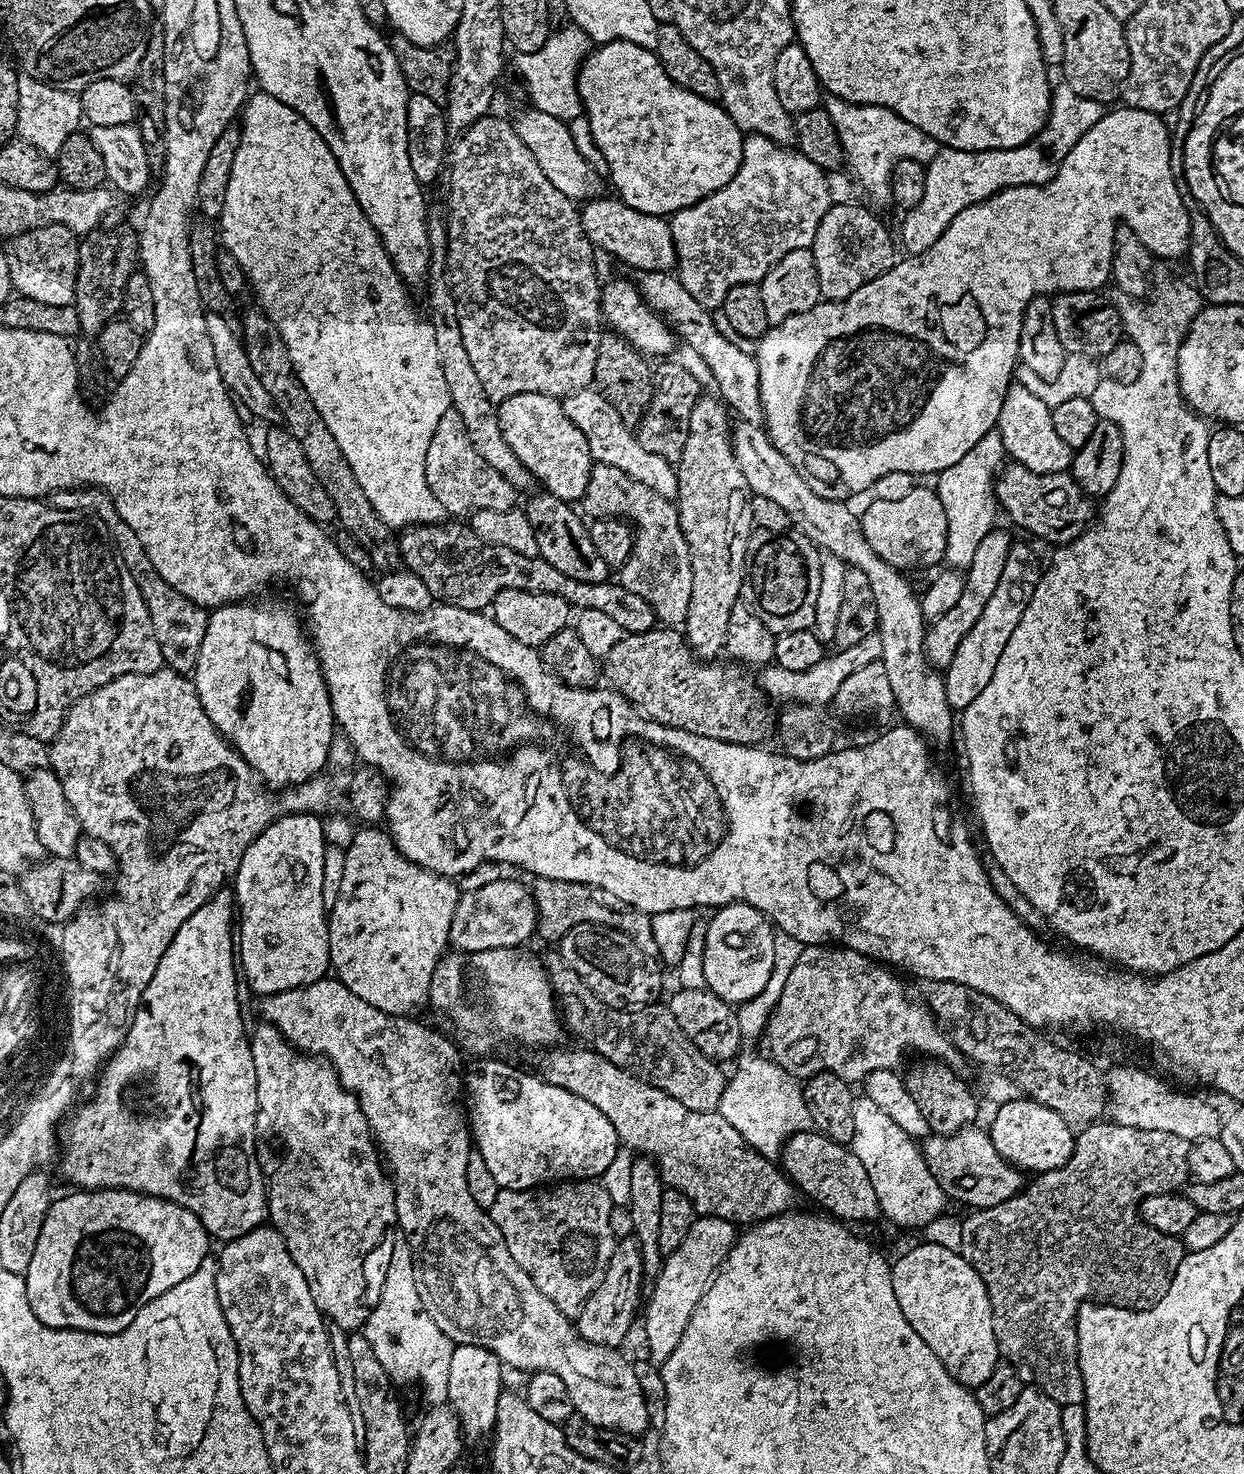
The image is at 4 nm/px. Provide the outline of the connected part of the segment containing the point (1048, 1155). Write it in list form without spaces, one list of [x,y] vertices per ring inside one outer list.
[[[1035,1098],[1023,1099],[1005,1099],[1005,1104],[997,1110],[996,1117],[992,1120],[992,1128],[987,1129],[994,1148],[998,1150],[998,1154],[1002,1154],[1005,1162],[1024,1174],[1039,1174],[1066,1166],[1076,1148],[1074,1128],[1072,1132],[1071,1126],[1064,1121],[1063,1114],[1055,1112],[1055,1107],[1042,1104]]]

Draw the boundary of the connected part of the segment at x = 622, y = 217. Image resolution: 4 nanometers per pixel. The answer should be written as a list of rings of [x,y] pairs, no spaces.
[[[597,198],[579,209],[580,224],[588,241],[597,249],[605,248],[618,259],[640,272],[668,272],[673,267],[670,254],[676,254],[672,230],[667,219],[634,210],[619,198]]]

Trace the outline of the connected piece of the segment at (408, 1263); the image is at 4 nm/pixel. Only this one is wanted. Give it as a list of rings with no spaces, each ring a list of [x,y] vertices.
[[[397,1235],[388,1256],[388,1269],[384,1272],[384,1289],[376,1309],[367,1313],[362,1325],[362,1335],[374,1346],[378,1362],[388,1371],[393,1381],[408,1384],[414,1380],[420,1383],[424,1396],[432,1406],[440,1406],[447,1401],[447,1379],[450,1375],[451,1354],[454,1344],[434,1324],[427,1310],[423,1308],[420,1297],[421,1285],[418,1283],[418,1264],[412,1261],[413,1245],[409,1237]]]

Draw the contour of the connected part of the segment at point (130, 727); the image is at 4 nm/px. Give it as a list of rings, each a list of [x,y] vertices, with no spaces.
[[[167,666],[161,667],[159,670],[122,674],[109,680],[100,688],[85,694],[65,711],[61,730],[48,749],[50,749],[48,760],[52,763],[49,764],[51,771],[55,772],[60,780],[64,791],[64,802],[75,814],[76,823],[87,835],[102,839],[111,845],[118,871],[124,875],[122,884],[114,884],[114,886],[122,886],[122,892],[126,892],[132,898],[144,896],[144,892],[146,892],[146,896],[150,894],[150,898],[152,898],[150,900],[150,906],[154,908],[152,918],[148,920],[144,934],[134,938],[134,946],[132,946],[134,954],[132,954],[132,962],[128,964],[132,970],[130,976],[132,976],[134,988],[143,993],[144,987],[150,982],[153,970],[156,969],[166,946],[172,940],[172,935],[179,930],[182,922],[186,922],[186,918],[190,918],[190,914],[194,914],[194,910],[198,910],[210,897],[216,895],[218,889],[223,885],[220,883],[223,882],[224,876],[235,877],[236,867],[239,866],[244,851],[272,823],[274,813],[272,813],[272,804],[268,801],[267,794],[264,793],[266,791],[265,785],[249,771],[248,763],[241,758],[240,753],[217,732],[215,726],[210,722],[210,718],[200,701],[200,696],[196,692],[195,683],[187,675],[173,672]]]

